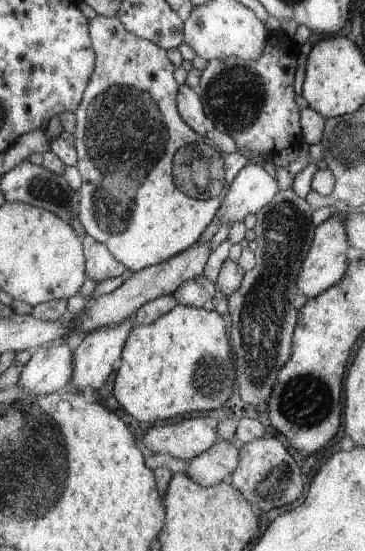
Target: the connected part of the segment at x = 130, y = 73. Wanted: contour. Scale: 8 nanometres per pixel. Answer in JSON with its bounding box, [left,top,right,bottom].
[74,16,250,272]

